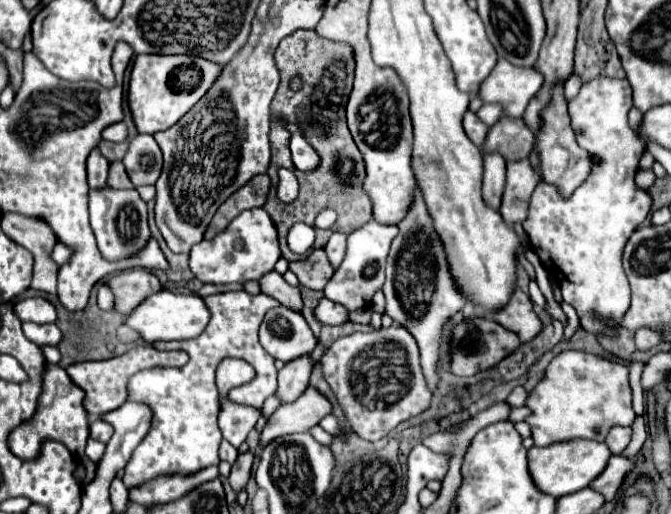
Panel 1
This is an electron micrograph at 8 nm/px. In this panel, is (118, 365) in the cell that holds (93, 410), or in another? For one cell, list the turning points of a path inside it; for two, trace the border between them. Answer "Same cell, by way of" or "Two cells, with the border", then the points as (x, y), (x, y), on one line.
Same cell, by way of (102, 383)

